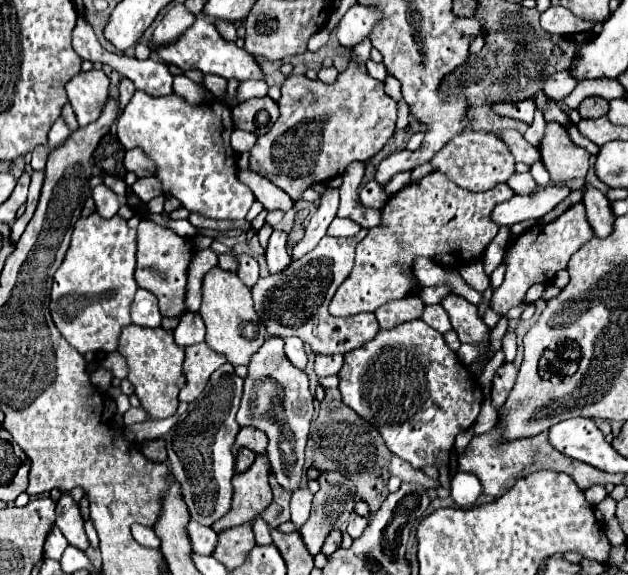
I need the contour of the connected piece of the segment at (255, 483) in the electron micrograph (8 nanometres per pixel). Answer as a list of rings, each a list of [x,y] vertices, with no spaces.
[[[259,455],[247,471],[233,477],[233,507],[223,519],[211,525],[213,531],[219,533],[245,521],[253,521],[263,509],[267,509],[267,505],[271,503],[271,487],[267,483],[269,469],[271,467],[267,459]]]

